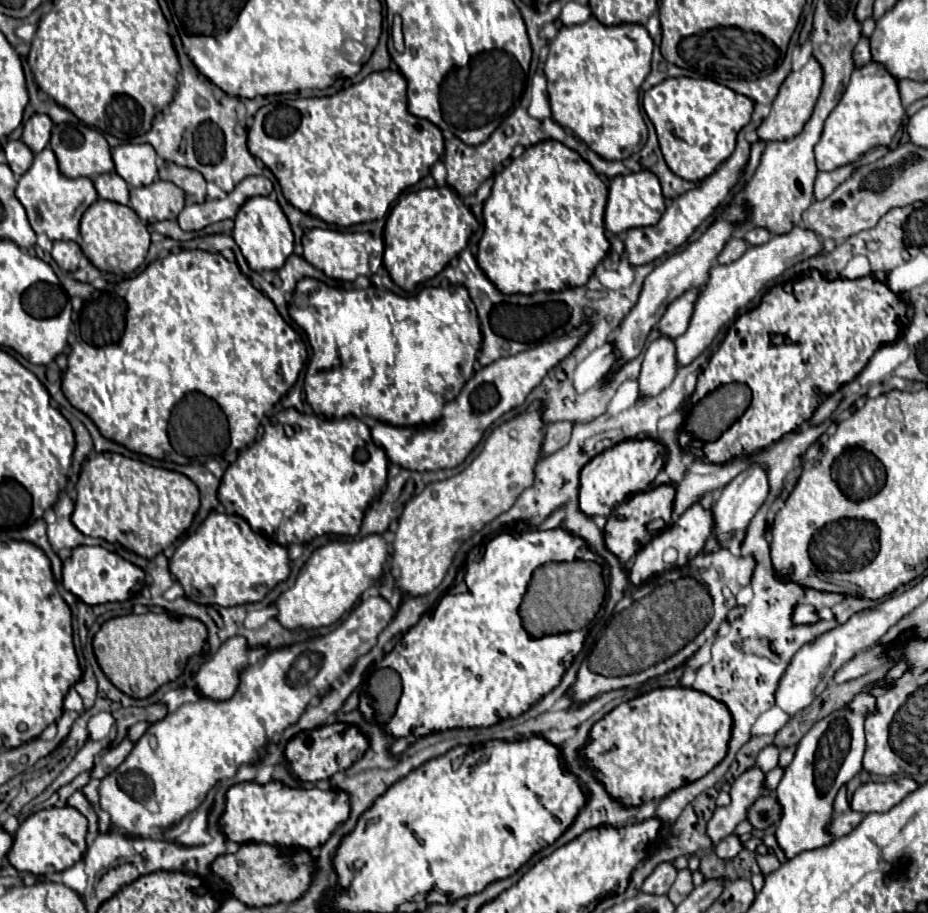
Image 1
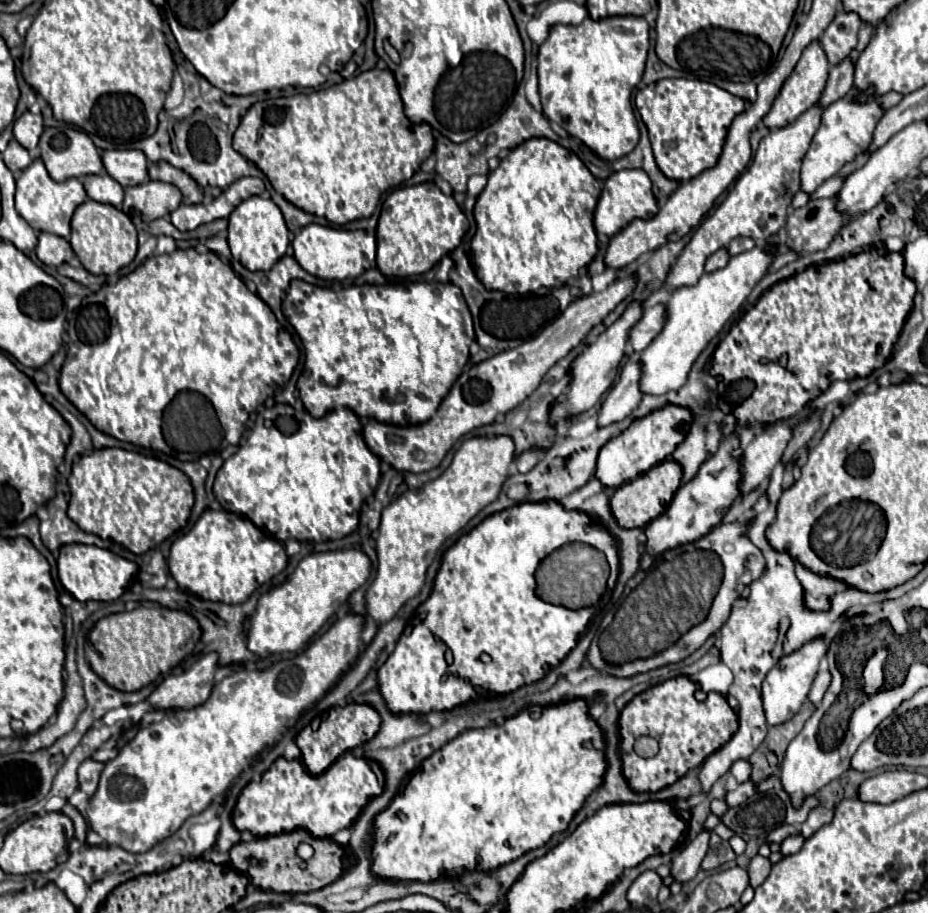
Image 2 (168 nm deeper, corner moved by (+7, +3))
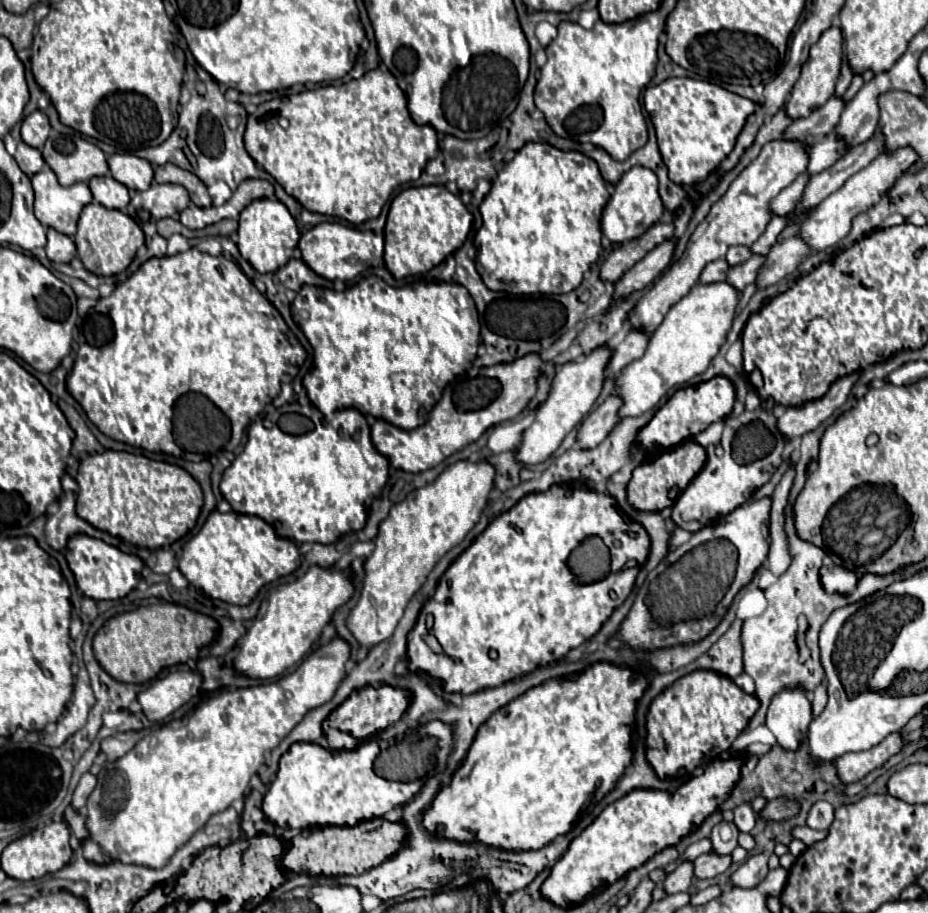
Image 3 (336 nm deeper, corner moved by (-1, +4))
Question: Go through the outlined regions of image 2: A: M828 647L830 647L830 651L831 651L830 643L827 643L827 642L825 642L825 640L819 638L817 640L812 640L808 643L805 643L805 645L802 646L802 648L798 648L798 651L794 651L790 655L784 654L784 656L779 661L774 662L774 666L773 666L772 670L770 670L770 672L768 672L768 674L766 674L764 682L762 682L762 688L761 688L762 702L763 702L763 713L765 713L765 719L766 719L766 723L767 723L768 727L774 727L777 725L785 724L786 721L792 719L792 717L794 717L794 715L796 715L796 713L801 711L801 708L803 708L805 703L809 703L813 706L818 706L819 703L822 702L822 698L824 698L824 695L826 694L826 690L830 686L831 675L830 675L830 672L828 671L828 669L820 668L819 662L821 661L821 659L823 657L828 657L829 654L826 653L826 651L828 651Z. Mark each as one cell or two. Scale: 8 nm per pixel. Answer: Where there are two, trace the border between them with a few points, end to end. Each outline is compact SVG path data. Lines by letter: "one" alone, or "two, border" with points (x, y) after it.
A: two, border (820, 668), (815, 673), (810, 685), (806, 697), (807, 702)

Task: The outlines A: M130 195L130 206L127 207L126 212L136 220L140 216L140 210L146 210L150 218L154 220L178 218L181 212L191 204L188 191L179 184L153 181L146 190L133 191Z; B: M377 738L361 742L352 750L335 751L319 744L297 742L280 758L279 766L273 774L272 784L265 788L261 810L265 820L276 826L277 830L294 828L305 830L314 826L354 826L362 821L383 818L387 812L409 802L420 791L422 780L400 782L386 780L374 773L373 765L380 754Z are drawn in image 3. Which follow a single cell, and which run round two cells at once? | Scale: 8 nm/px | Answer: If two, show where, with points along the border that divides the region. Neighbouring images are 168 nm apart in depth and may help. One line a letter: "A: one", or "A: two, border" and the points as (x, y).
A: one
B: one

